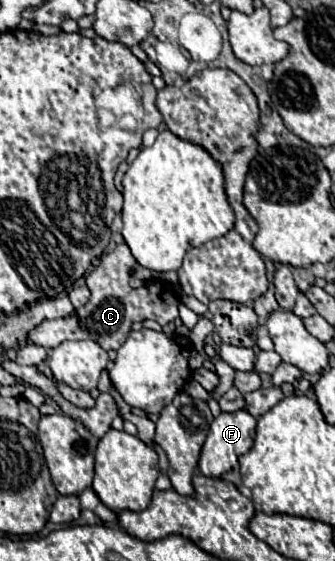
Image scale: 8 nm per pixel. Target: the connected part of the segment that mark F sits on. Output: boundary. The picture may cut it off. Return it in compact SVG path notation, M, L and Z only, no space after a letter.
M245 409L235 411L235 413L221 413L209 427L209 435L203 443L201 449L201 457L199 457L199 465L197 469L205 475L205 477L221 477L227 471L239 469L239 455L247 453L253 447L253 439L255 439L255 417L249 415Z

